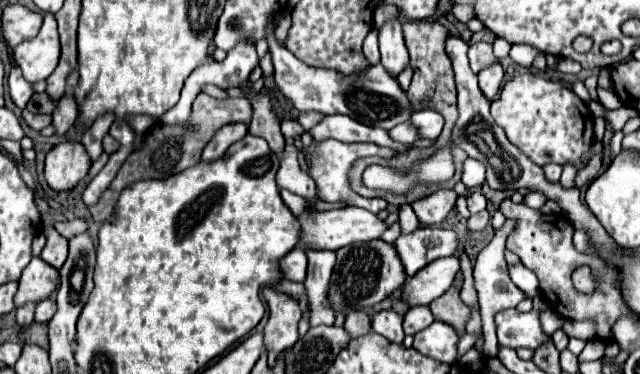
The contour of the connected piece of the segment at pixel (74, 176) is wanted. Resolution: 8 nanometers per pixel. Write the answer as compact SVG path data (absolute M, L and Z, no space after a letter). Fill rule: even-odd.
M64 141L46 153L46 183L54 191L72 191L86 177L90 163L82 143Z

